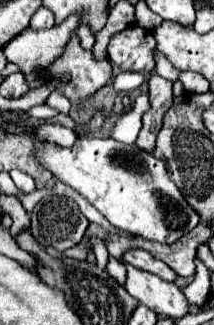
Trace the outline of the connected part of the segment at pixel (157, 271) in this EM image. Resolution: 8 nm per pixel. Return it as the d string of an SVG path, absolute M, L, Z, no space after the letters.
M128 249L124 253L124 261L138 267L138 269L142 269L142 271L150 271L150 273L162 277L164 281L174 281L176 279L176 273L164 261L158 261L156 257L152 257L144 249Z

